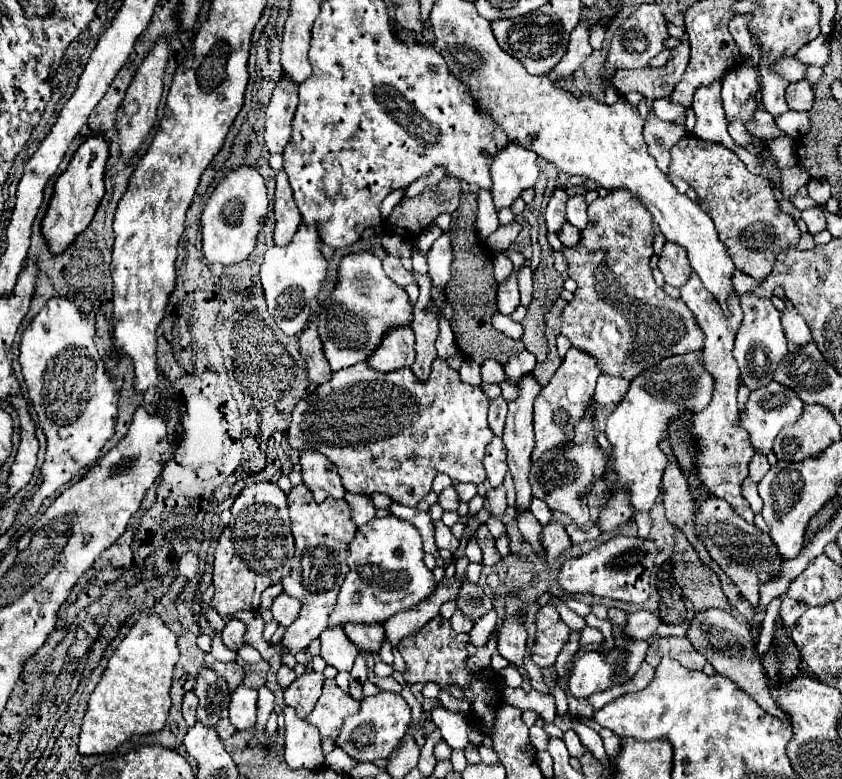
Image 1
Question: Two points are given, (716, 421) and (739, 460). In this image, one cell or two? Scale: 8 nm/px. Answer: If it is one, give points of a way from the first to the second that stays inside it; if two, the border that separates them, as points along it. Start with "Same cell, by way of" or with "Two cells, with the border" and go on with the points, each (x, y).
Same cell, by way of (730, 442), (739, 449)

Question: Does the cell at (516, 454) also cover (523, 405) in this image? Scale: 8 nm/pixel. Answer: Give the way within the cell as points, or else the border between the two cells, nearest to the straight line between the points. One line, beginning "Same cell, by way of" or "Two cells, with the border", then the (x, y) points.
Same cell, by way of (521, 430)

